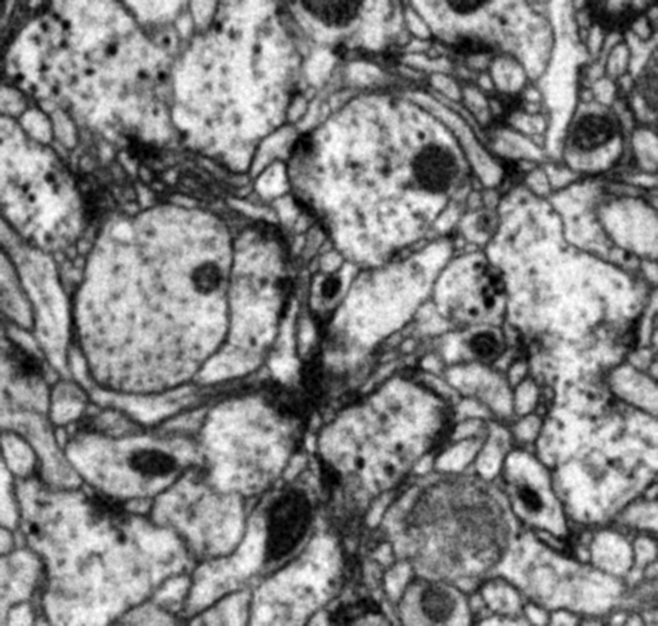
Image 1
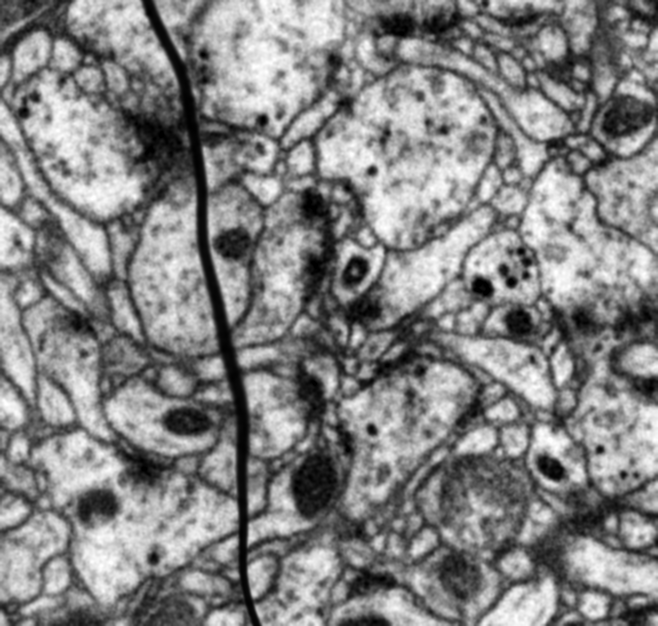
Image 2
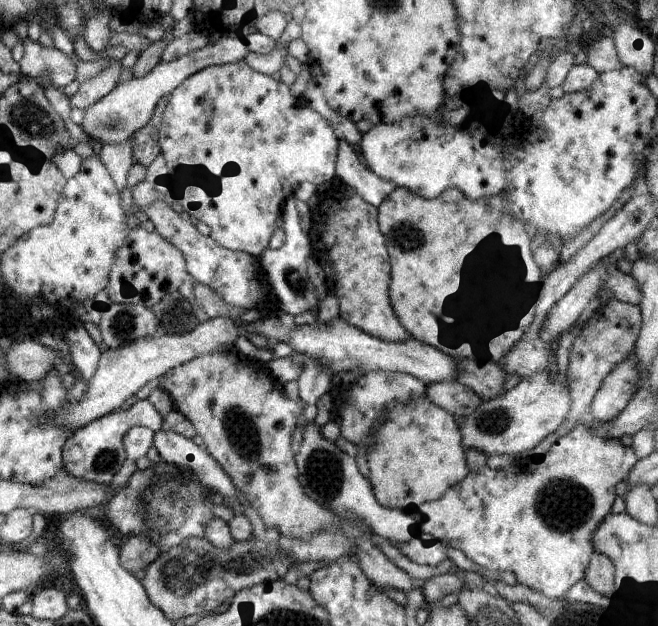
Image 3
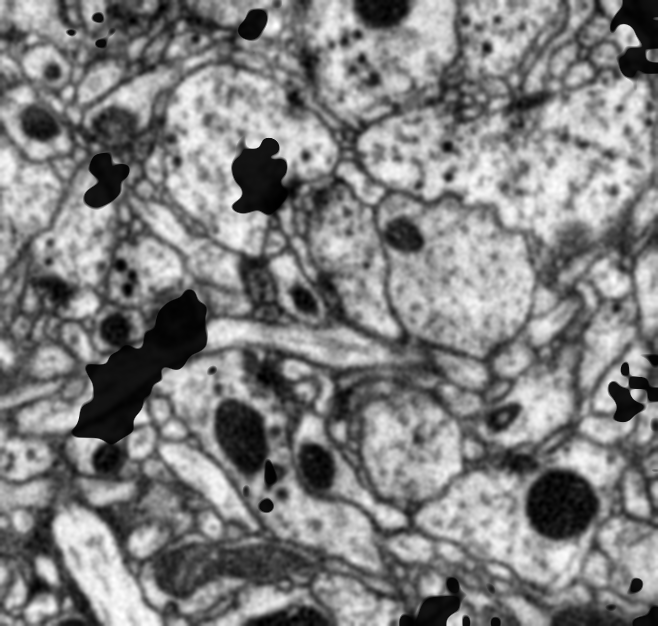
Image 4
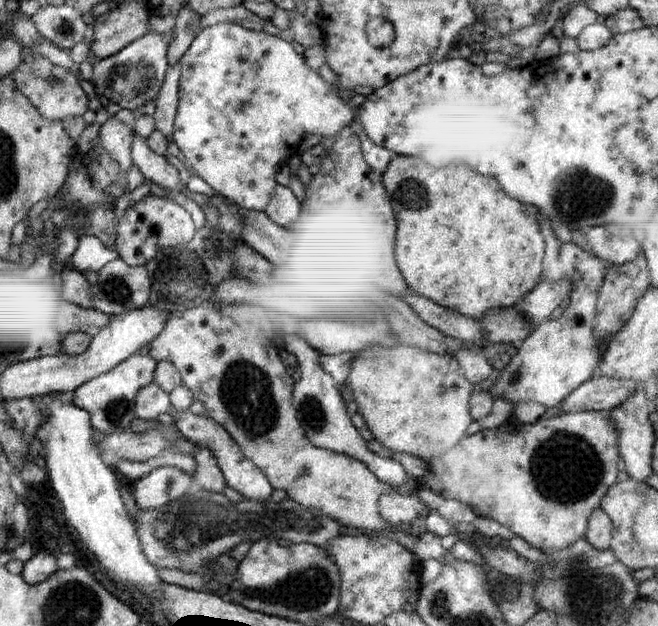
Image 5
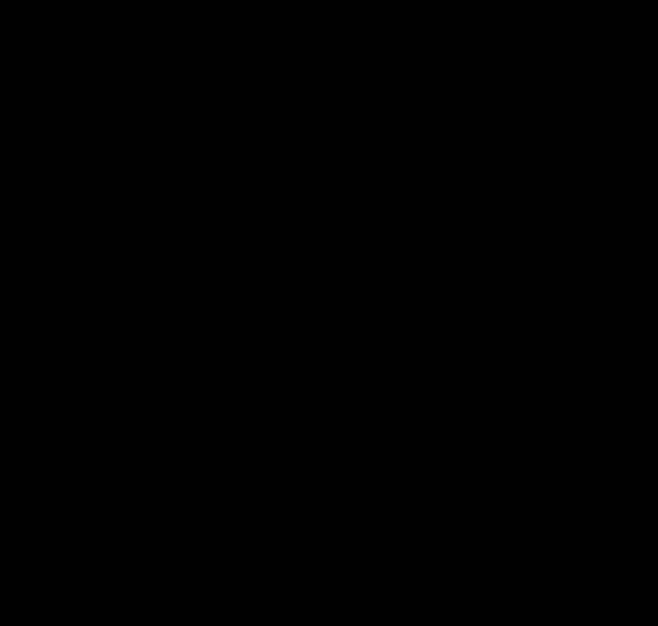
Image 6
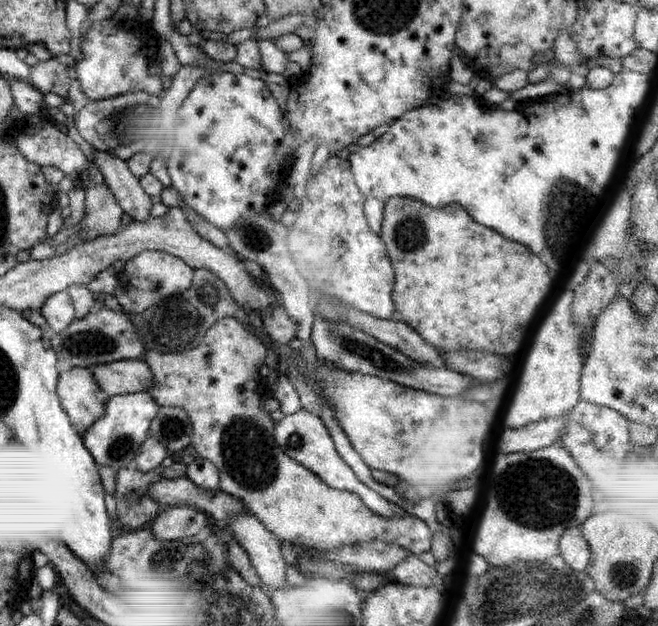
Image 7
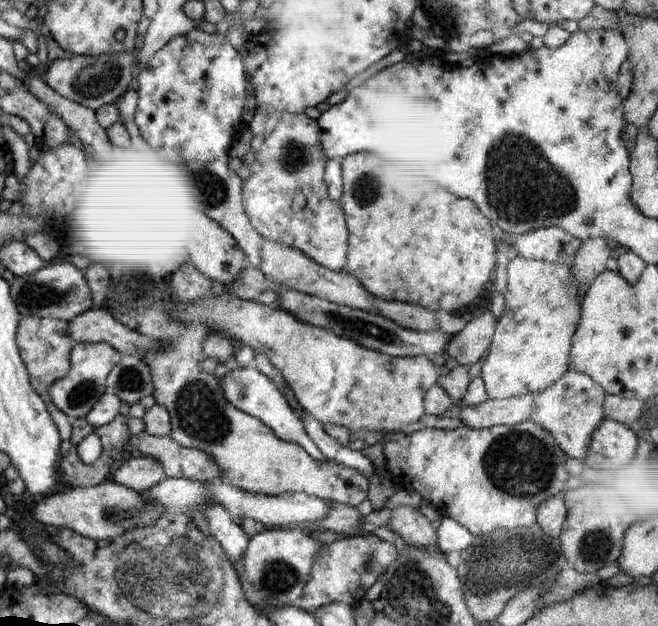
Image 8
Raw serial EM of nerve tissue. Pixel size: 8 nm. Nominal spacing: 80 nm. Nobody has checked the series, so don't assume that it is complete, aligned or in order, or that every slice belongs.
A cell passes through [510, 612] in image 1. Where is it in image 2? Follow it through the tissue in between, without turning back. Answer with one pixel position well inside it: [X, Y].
[516, 564]

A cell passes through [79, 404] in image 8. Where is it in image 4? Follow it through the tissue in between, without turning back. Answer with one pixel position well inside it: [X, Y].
[96, 451]

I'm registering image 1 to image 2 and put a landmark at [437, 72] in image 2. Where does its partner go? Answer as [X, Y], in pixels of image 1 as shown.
[397, 98]

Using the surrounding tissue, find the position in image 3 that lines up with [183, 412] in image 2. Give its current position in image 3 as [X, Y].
[488, 415]

